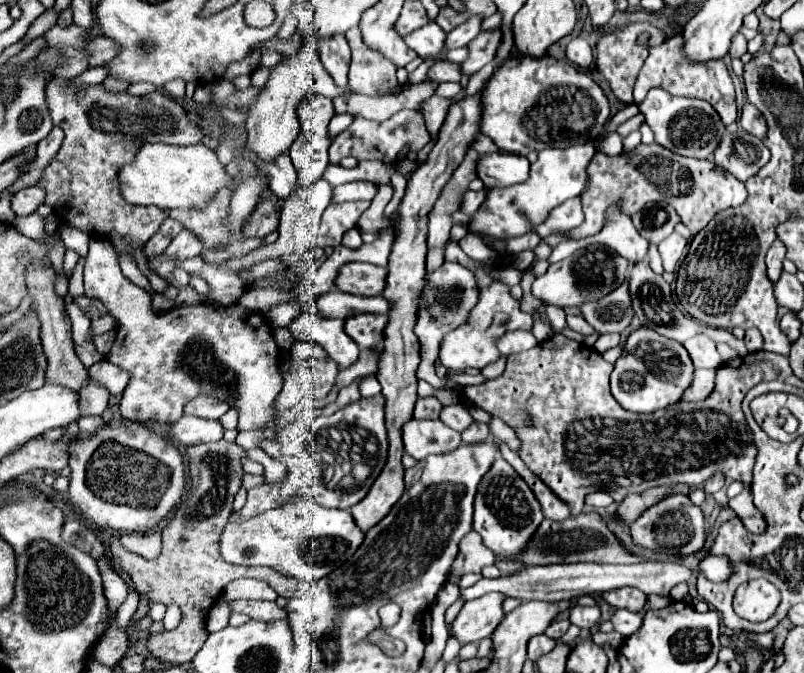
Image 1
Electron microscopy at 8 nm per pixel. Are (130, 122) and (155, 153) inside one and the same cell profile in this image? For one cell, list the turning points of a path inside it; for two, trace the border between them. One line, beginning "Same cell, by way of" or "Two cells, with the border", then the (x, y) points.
Two cells, with the border (168, 212), (157, 206), (128, 204), (122, 196), (119, 173), (125, 165), (131, 164), (135, 160), (137, 151), (144, 144), (192, 145), (201, 143)

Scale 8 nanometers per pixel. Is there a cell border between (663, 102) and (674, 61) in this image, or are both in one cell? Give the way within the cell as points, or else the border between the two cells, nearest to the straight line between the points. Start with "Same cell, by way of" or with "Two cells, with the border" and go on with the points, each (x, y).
Two cells, with the border (639, 105), (646, 99), (648, 92), (652, 88), (662, 88), (662, 90), (666, 90), (666, 92), (674, 96), (699, 98), (705, 101)

